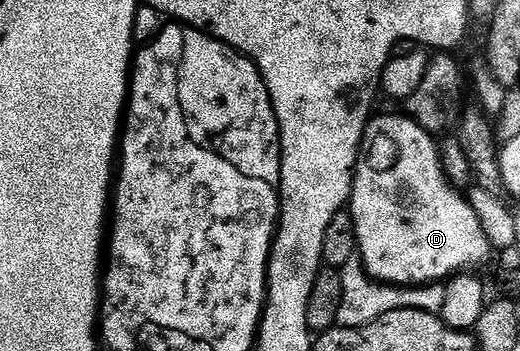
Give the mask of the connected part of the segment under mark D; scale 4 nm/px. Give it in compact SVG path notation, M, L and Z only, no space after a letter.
M403 113L378 115L368 122L363 131L349 200L357 255L363 261L367 276L377 283L390 283L392 287L421 287L446 281L468 269L479 269L475 267L481 266L493 255L493 248L481 229L476 213L447 180L441 151L431 132Z

